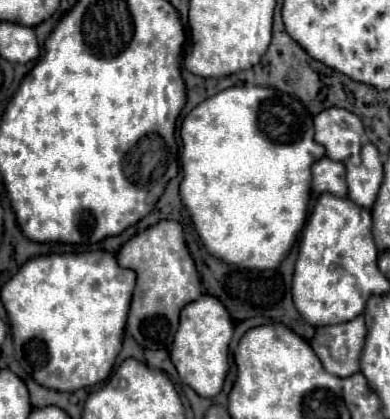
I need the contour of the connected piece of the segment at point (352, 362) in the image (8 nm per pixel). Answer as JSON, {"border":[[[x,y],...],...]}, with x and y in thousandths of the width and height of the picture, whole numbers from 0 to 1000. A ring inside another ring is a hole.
{"border":[[[913,754],[877,773],[810,783],[795,826],[846,893],[887,902],[923,883],[918,854],[933,826],[933,807],[938,807],[933,759]]]}

